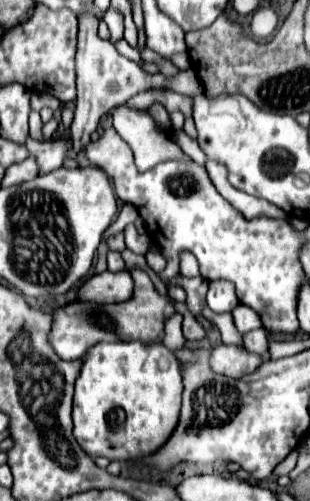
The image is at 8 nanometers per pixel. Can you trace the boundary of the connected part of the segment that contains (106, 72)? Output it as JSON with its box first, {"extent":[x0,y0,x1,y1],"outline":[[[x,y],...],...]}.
{"extent":[72,18,154,152],"outline":[[[78,18],[80,30],[78,30],[78,54],[76,54],[76,76],[78,76],[78,104],[74,110],[72,120],[72,138],[74,148],[80,152],[82,146],[90,140],[90,134],[98,128],[100,118],[112,110],[116,104],[130,100],[138,92],[144,92],[150,88],[150,80],[154,76],[148,76],[136,62],[124,58],[116,52],[116,48],[108,40],[100,40],[96,36],[98,22],[92,22],[92,18]]]}

